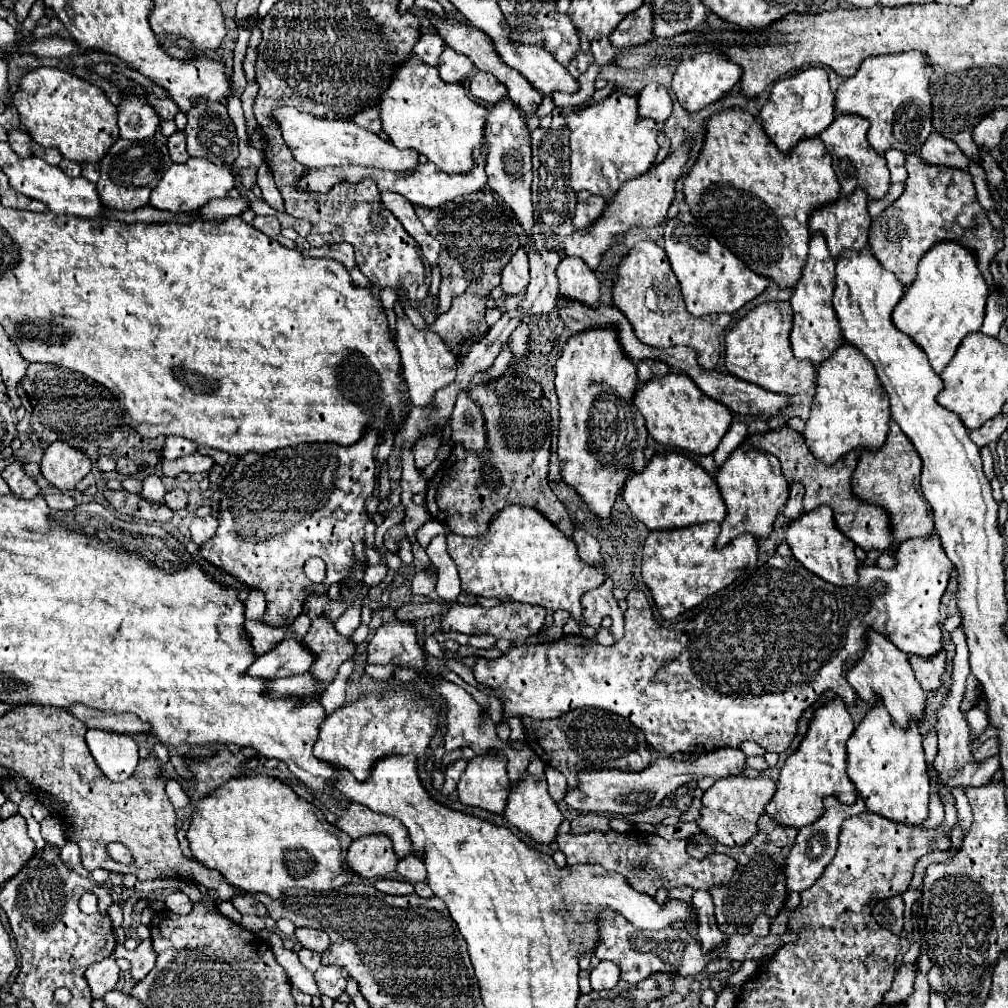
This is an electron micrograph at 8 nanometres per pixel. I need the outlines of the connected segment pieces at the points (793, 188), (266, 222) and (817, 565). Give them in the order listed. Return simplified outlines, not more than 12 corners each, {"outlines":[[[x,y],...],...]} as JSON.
{"outlines":[[[740,107],[704,121],[694,219],[794,287],[838,199],[818,137],[788,153]],[[256,217],[258,231],[276,239],[284,247],[296,247],[296,241],[280,235],[276,217]],[[828,505],[784,523],[794,557],[832,585],[858,581]]]}

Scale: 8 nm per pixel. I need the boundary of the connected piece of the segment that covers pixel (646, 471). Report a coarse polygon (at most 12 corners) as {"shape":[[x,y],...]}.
{"shape":[[676,451],[630,473],[622,497],[648,529],[722,523],[714,477]]}

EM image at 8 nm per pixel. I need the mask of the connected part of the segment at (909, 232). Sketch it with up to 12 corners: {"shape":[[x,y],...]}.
{"shape":[[906,155],[906,189],[870,227],[906,287],[938,241],[988,265],[1004,247],[968,171]]}

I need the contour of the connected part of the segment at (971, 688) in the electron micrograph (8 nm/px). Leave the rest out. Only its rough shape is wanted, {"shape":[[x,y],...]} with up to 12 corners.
{"shape":[[969,675],[960,709],[966,715],[977,705],[981,694],[979,681]]}

